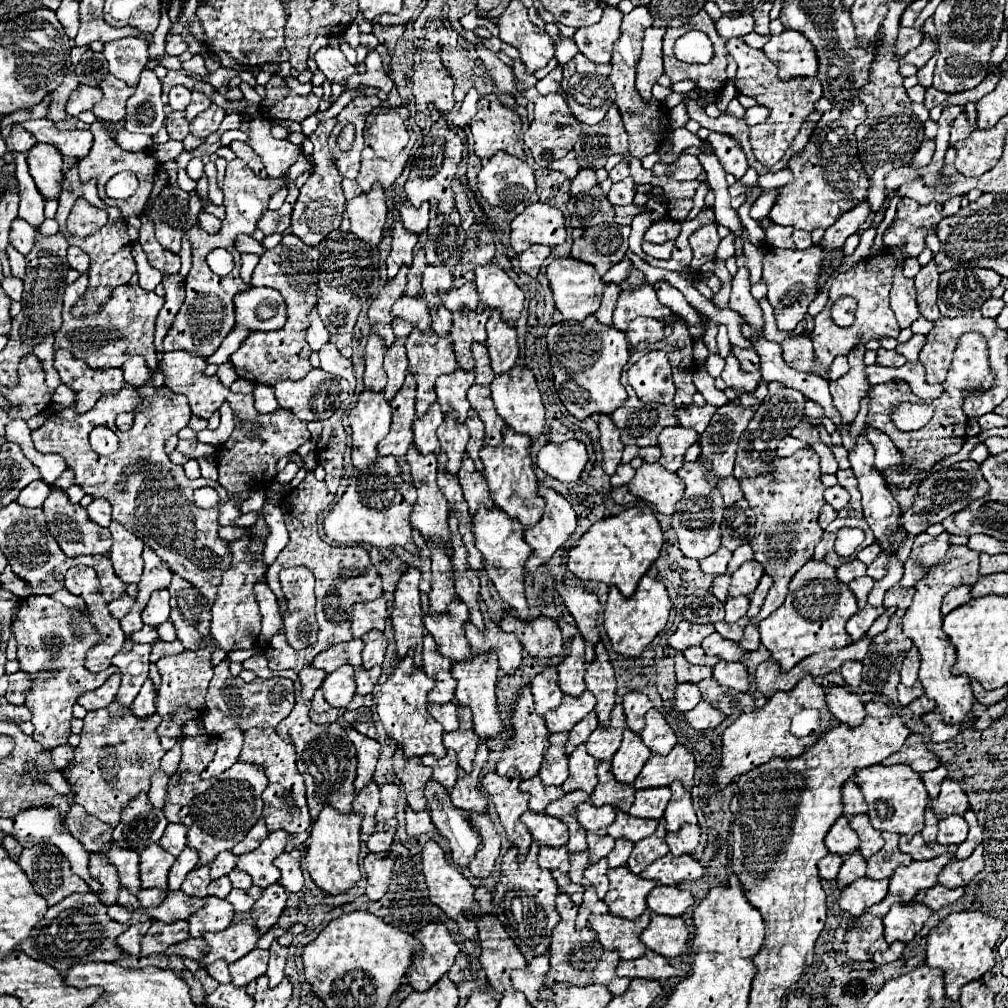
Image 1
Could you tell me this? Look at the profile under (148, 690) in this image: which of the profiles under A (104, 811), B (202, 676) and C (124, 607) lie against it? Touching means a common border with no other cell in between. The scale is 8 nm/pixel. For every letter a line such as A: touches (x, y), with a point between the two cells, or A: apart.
A: touches (139, 716)
B: touches (156, 701)
C: apart

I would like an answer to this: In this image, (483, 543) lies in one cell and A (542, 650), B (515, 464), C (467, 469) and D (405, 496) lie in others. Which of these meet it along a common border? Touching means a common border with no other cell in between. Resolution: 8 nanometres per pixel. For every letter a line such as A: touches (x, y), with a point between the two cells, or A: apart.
A: touches (524, 619)
B: touches (510, 517)
C: touches (483, 506)
D: apart

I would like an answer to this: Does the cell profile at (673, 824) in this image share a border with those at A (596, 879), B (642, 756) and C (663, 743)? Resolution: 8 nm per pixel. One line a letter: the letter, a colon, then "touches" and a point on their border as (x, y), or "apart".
A: apart
B: apart
C: apart

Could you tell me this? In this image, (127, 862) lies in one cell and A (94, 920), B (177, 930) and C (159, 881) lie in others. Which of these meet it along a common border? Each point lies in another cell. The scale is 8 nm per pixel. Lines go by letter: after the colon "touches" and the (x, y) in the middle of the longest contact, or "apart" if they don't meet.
A: apart
B: apart
C: touches (138, 870)

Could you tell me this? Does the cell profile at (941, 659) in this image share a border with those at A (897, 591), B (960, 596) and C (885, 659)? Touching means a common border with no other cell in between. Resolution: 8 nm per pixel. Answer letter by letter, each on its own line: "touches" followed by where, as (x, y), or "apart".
A: touches (911, 598)
B: touches (947, 593)
C: touches (903, 630)

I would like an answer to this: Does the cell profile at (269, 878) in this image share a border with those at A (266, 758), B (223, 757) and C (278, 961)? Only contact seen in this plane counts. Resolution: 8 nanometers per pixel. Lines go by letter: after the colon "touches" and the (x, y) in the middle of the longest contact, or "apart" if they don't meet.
A: touches (281, 830)
B: apart
C: apart

